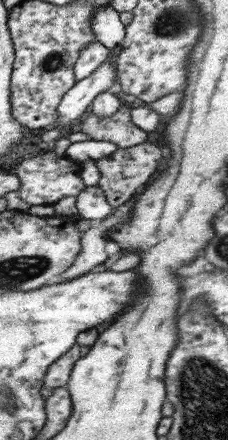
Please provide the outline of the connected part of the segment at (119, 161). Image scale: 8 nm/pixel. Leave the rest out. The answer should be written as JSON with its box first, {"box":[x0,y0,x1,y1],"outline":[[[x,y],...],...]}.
{"box":[95,141,163,209],"outline":[[[145,141],[131,147],[117,148],[107,157],[95,160],[95,167],[99,170],[99,180],[96,186],[105,195],[107,205],[115,209],[126,203],[143,185],[147,184],[147,181],[157,171],[157,166],[161,165],[163,157],[163,150]]]}

